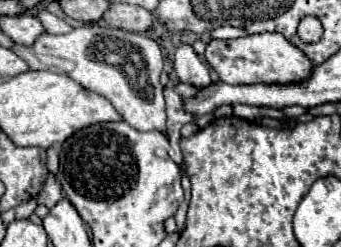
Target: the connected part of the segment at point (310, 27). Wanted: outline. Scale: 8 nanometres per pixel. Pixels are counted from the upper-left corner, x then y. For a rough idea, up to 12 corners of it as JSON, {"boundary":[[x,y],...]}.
{"boundary":[[305,16],[299,22],[299,38],[317,42],[323,34],[319,18]]}

